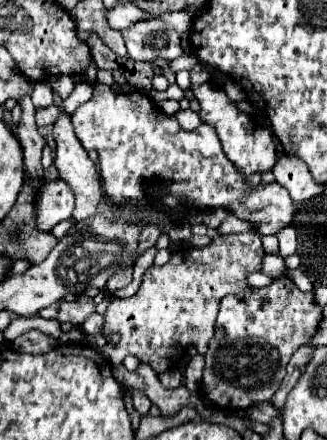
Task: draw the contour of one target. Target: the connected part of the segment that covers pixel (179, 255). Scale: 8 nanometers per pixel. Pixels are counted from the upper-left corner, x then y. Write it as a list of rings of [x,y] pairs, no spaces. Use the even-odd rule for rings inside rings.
[[[246,231],[246,233],[238,233],[238,235],[220,235],[220,237],[212,239],[206,247],[174,251],[166,265],[162,265],[162,267],[152,265],[144,273],[140,289],[132,297],[114,299],[110,303],[110,307],[104,313],[102,333],[104,335],[118,333],[120,343],[114,347],[106,345],[102,349],[102,355],[114,365],[122,363],[126,355],[134,355],[134,357],[138,357],[140,363],[148,363],[150,367],[154,367],[156,373],[164,373],[172,365],[172,361],[176,361],[178,357],[184,355],[184,351],[190,345],[194,345],[199,354],[205,355],[208,343],[214,337],[216,313],[218,313],[220,301],[226,295],[238,295],[246,289],[250,289],[248,273],[262,271],[264,255],[266,253],[264,253],[262,241],[258,235],[254,235],[254,231]]]

